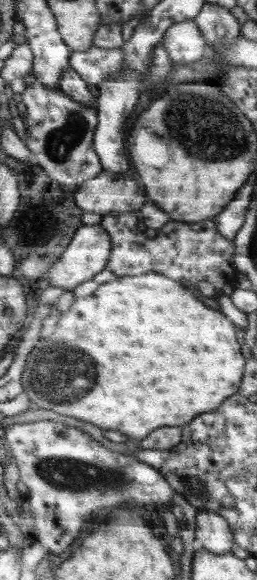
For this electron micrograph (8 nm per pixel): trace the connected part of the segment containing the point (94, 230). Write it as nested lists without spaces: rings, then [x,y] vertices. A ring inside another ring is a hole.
[[[100,224],[99,225],[82,225],[77,229],[73,241],[61,253],[58,261],[53,268],[47,273],[45,283],[49,286],[59,286],[72,290],[75,286],[82,285],[83,282],[90,281],[95,275],[106,270],[110,262],[110,255],[113,253],[113,237]]]

